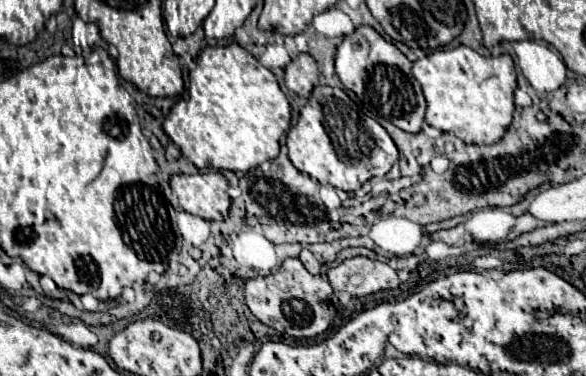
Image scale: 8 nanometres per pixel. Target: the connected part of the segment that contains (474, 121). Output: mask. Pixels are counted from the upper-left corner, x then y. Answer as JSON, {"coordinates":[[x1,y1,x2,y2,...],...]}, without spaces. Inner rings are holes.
{"coordinates":[[469,46,436,49,433,54,413,62,413,76,421,84,427,100,425,122,429,126,451,132,465,144,477,146,497,144,507,132,515,112,513,92,517,88,515,66,509,54,485,58]]}

